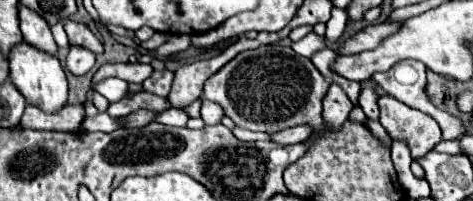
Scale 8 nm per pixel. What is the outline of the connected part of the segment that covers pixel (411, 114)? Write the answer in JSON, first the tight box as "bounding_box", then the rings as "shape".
{"bounding_box":[379,95,441,161],"shape":[[[391,95],[379,97],[381,107],[381,125],[391,139],[403,139],[411,147],[413,161],[429,153],[439,141],[441,131],[431,115],[425,115],[417,109],[411,109],[397,101]]]}

